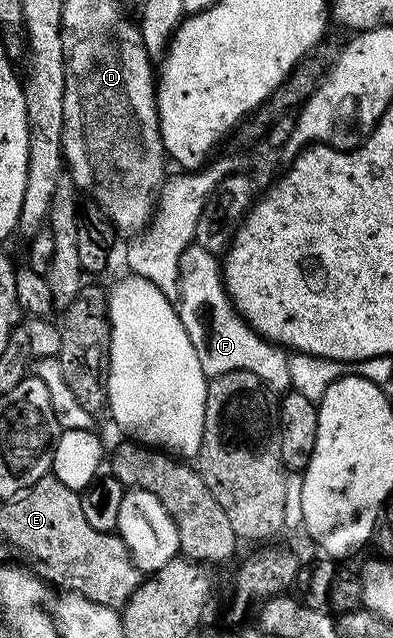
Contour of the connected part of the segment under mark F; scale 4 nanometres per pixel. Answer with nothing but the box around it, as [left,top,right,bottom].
[177,241,292,395]

